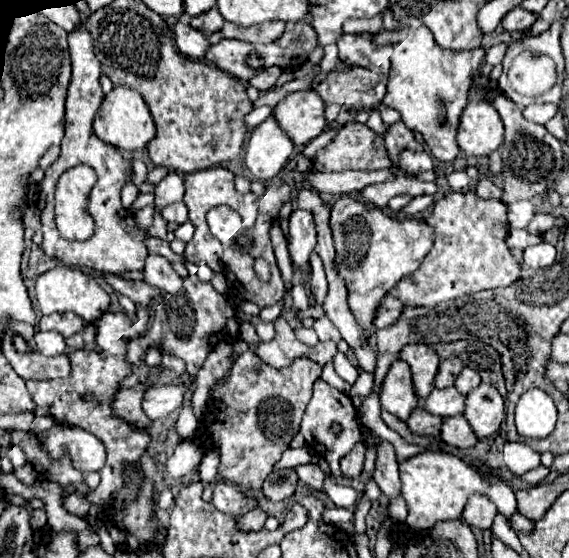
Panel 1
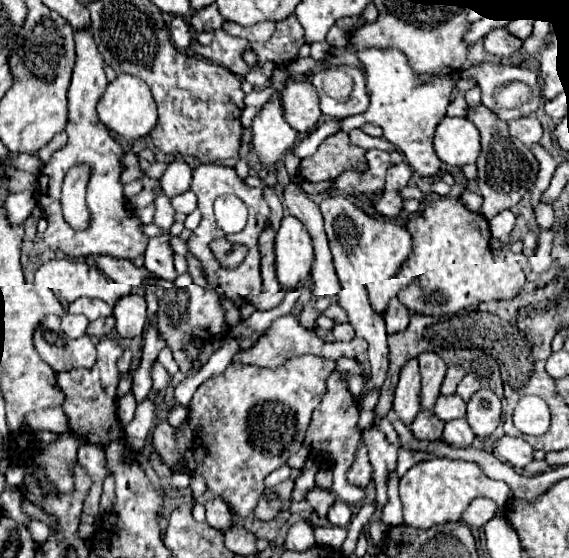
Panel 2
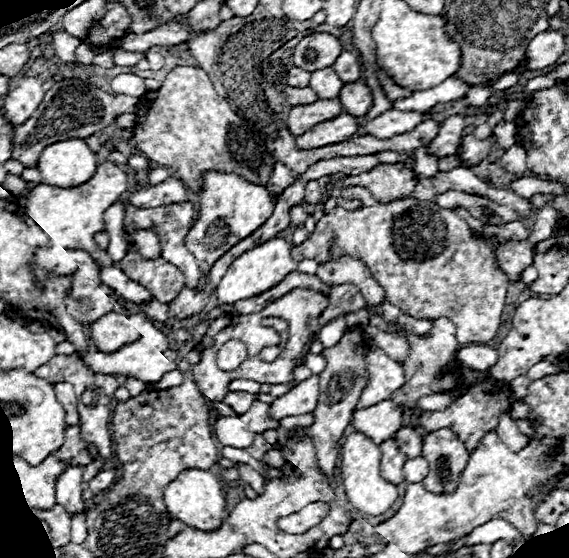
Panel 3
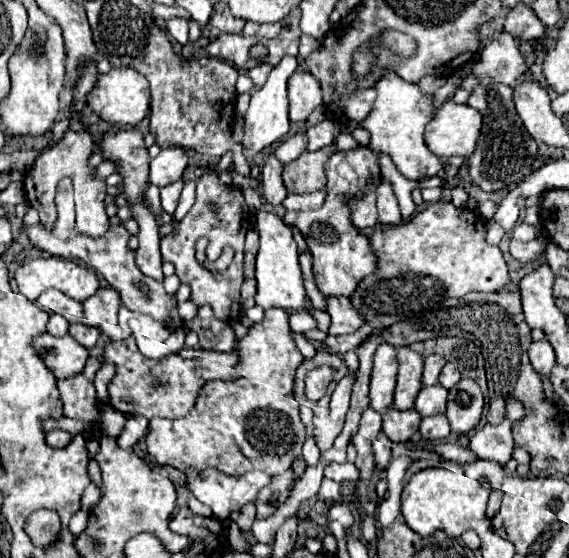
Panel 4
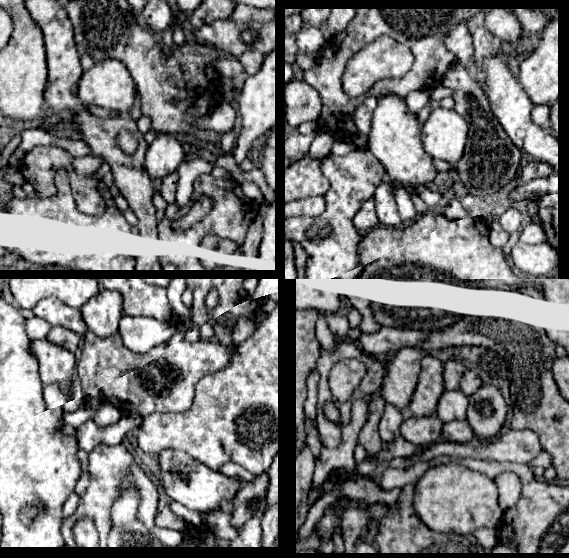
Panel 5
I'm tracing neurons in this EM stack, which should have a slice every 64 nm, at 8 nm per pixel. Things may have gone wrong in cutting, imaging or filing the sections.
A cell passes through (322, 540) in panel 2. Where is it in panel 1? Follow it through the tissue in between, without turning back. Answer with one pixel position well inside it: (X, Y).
(339, 515)

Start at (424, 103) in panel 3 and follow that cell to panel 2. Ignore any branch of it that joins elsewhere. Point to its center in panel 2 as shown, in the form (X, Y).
(393, 511)

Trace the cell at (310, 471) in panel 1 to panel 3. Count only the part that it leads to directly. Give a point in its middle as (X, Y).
(471, 151)

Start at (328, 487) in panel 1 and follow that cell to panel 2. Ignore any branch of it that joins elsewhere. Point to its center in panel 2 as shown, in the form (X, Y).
(340, 514)

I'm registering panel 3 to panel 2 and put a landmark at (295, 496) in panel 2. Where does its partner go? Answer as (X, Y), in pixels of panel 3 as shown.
(473, 186)

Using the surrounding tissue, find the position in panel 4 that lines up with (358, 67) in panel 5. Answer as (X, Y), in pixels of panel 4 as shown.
(360, 55)

